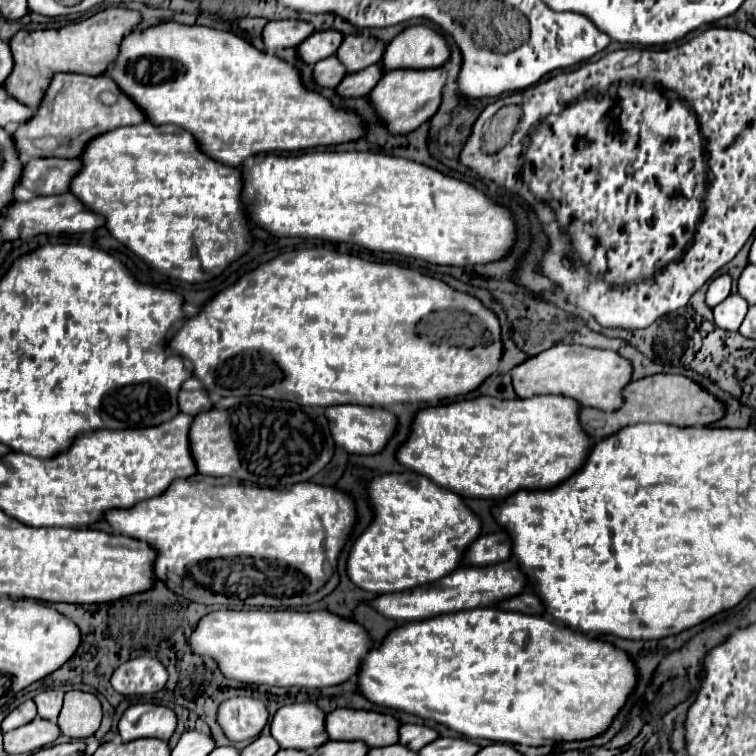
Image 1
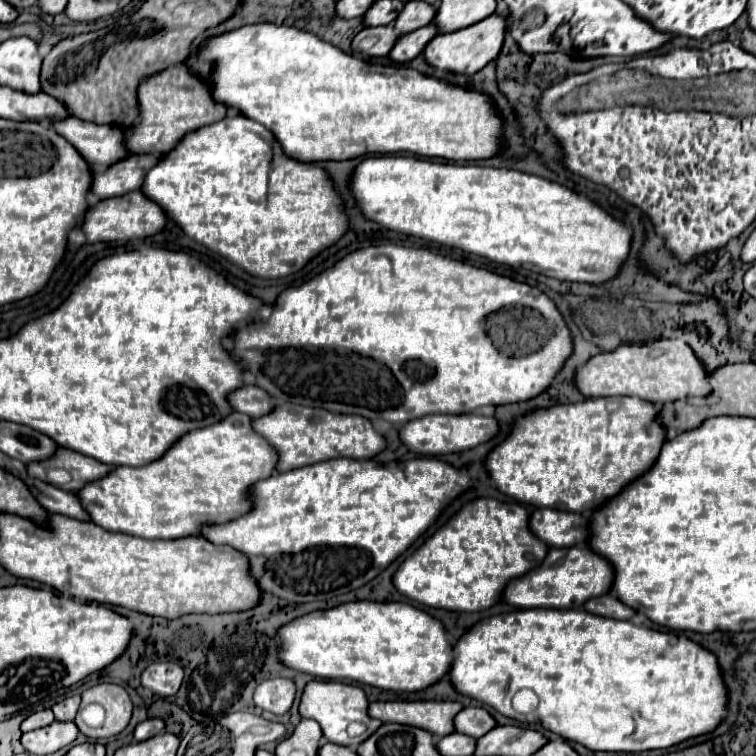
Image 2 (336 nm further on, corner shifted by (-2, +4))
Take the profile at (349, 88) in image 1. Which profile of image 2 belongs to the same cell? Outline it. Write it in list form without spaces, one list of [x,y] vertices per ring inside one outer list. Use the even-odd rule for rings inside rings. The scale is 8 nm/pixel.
[[[428,24],[420,30],[408,32],[396,42],[396,46],[390,52],[390,58],[394,62],[408,62],[408,60],[416,58],[418,54],[422,54],[424,46],[428,46],[428,42],[432,38],[436,38],[438,34],[440,34],[440,30],[436,30],[436,26],[432,26],[432,24]]]

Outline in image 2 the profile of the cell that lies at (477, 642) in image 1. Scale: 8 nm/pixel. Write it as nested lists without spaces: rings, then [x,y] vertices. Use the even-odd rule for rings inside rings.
[[[530,608],[530,610],[518,610],[508,612],[500,616],[486,618],[478,622],[468,634],[464,634],[458,644],[454,646],[454,664],[448,672],[448,680],[454,684],[454,688],[462,694],[468,694],[470,698],[476,698],[500,714],[514,718],[518,722],[530,724],[540,722],[546,730],[560,734],[562,738],[570,742],[584,744],[590,750],[608,750],[608,752],[644,752],[644,750],[666,750],[670,746],[676,746],[680,742],[686,742],[690,738],[714,732],[720,722],[728,714],[728,688],[722,678],[722,670],[718,666],[718,658],[702,648],[700,644],[692,642],[690,638],[674,632],[658,632],[646,626],[634,626],[626,620],[612,620],[612,618],[600,618],[596,614],[588,614],[586,610],[546,610],[546,608]]]

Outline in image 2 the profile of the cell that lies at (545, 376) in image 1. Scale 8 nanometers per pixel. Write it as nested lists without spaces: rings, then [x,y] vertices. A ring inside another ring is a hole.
[[[656,340],[642,346],[622,344],[614,352],[590,358],[576,374],[576,386],[588,398],[596,396],[638,396],[654,404],[676,402],[686,396],[706,396],[714,390],[708,370],[694,350],[678,340]]]

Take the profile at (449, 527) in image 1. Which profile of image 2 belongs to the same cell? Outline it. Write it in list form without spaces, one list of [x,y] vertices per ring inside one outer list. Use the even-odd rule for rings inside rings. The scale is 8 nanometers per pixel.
[[[478,498],[466,504],[446,526],[442,526],[432,538],[424,542],[412,556],[404,560],[404,564],[394,574],[396,588],[408,598],[444,610],[458,612],[482,612],[502,602],[502,594],[512,578],[524,576],[530,568],[536,568],[548,554],[548,544],[536,538],[530,530],[530,514],[520,504],[506,504],[492,498]]]

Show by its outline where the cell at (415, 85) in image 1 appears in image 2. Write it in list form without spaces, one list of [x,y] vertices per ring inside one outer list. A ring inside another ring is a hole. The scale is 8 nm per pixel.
[[[492,14],[492,16],[484,18],[482,22],[472,24],[468,28],[436,36],[426,46],[424,54],[426,54],[426,60],[428,60],[430,66],[442,68],[442,70],[450,70],[450,72],[456,72],[456,74],[474,76],[478,70],[482,70],[488,62],[492,62],[500,54],[506,30],[508,30],[508,18],[504,18],[500,14]]]

